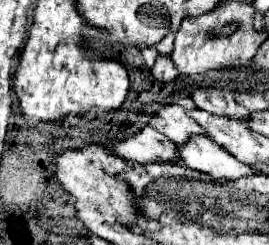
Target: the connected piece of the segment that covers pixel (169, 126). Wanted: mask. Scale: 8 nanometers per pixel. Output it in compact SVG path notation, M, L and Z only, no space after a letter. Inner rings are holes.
M180 97L180 99L176 99L176 103L164 103L164 105L160 105L160 111L154 113L154 115L150 115L148 123L156 131L160 131L162 135L166 135L170 141L182 145L188 139L188 135L192 135L192 133L204 133L202 127L194 119L190 119L186 115L186 111L194 109L194 107L196 105L194 105L194 101L190 97Z

